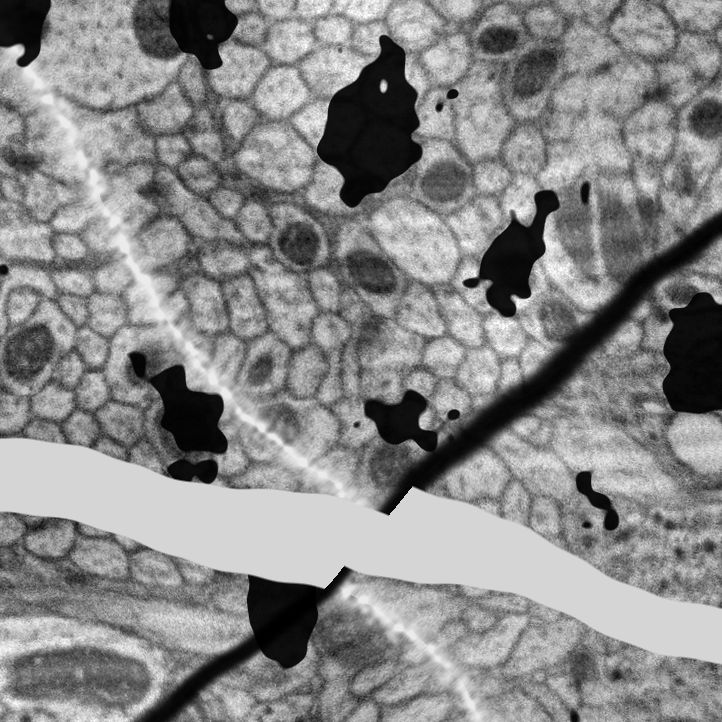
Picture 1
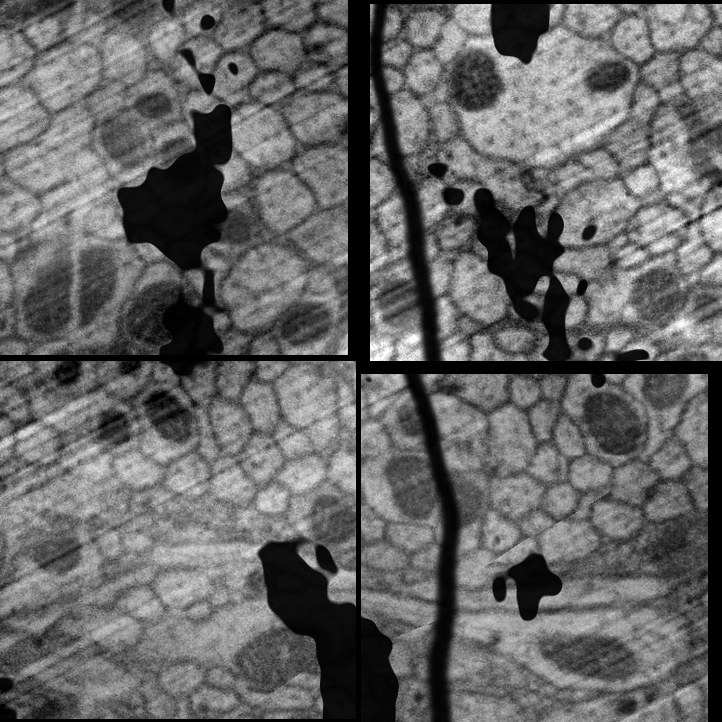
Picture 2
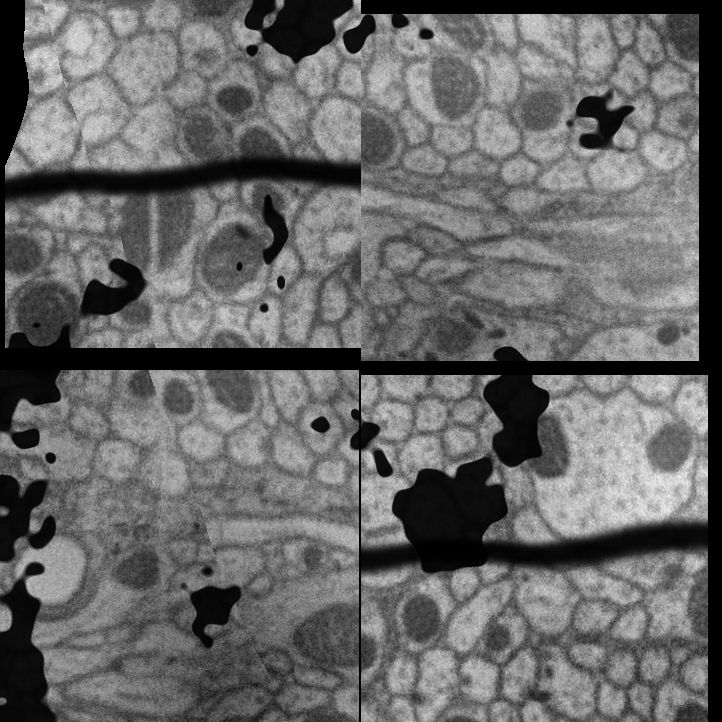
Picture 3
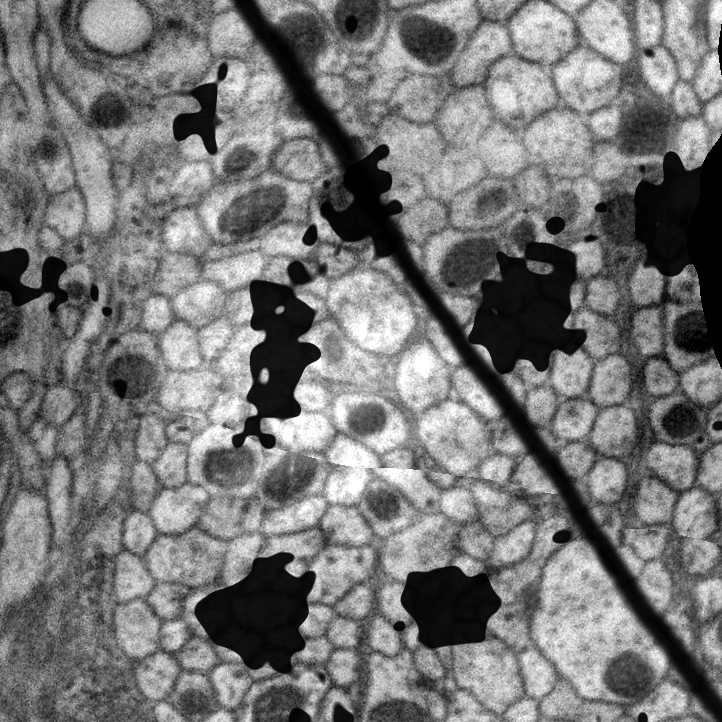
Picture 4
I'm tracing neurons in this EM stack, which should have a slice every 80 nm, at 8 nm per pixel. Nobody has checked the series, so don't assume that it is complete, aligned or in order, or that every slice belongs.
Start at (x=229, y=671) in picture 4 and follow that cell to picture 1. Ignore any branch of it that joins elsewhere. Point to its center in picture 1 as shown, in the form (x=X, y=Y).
(x=52, y=403)

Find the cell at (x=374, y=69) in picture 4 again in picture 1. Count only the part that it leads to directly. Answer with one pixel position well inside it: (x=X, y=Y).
(x=701, y=133)

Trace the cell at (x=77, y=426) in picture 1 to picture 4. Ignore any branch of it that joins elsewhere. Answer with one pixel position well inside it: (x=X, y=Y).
(x=197, y=656)

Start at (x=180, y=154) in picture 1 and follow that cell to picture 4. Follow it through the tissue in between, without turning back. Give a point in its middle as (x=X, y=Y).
(x=510, y=550)

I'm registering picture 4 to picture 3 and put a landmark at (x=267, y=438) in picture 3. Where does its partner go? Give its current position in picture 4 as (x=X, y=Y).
(x=192, y=250)

